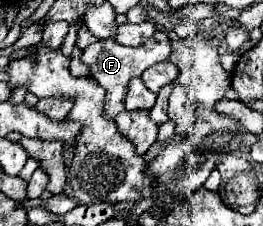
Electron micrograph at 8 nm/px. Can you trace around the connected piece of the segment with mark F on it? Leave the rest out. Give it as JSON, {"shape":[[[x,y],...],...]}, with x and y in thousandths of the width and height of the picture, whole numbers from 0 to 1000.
{"shape":[[[605,137],[529,208],[475,208],[430,173],[384,173],[354,199],[338,199],[331,217],[316,217],[308,279],[338,296],[338,341],[354,341],[407,403],[407,420],[399,420],[399,518],[407,527],[437,527],[460,491],[475,491],[475,412],[483,412],[490,350],[529,341],[574,288],[627,270],[643,252],[643,235],[650,235],[643,164]]]}

